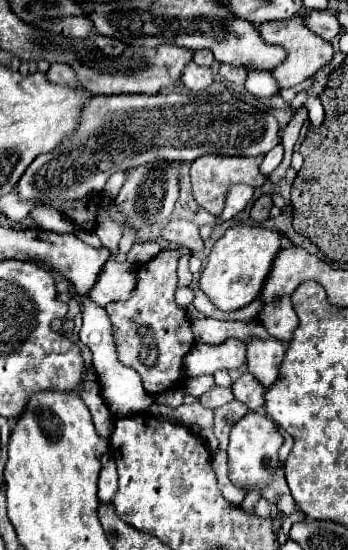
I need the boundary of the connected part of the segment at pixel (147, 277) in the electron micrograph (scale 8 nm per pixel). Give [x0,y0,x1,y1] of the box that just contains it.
[106,248,194,394]

